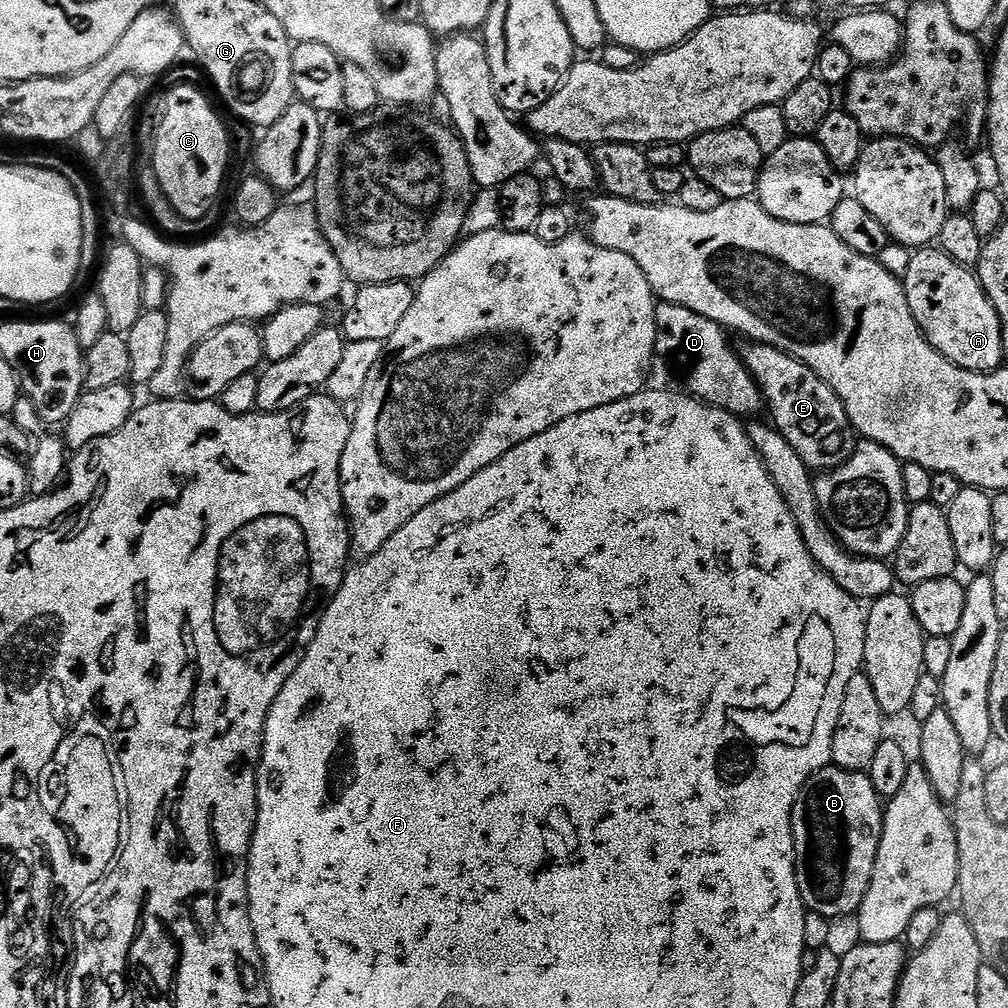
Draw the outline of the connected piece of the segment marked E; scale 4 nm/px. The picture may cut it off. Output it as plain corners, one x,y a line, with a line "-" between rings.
748,342
745,345
742,348
744,365
764,395
767,415
772,415
771,423
780,431
782,438
798,450
798,458
802,458
810,470
821,473
845,464
850,455
848,435
853,435
854,429
838,394
834,394
834,390
830,390
830,386
822,382
810,366
778,350
773,344

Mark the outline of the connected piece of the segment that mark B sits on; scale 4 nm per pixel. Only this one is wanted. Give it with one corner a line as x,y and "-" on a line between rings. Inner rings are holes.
829,766
815,772
802,786
792,811
792,837
796,851
796,881
804,907
829,918
859,913
874,874
878,846
884,829
882,797
876,793
867,771
851,772

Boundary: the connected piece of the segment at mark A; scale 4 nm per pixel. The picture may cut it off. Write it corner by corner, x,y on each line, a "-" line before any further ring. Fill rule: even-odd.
929,246
912,252
910,270
902,278
906,290
906,302
910,302
910,314
938,354
942,354
951,364
957,364
971,372
994,372
1005,363
1006,349
1002,346
1002,326
990,298
980,285
975,271
963,268
954,258
950,258
939,247

